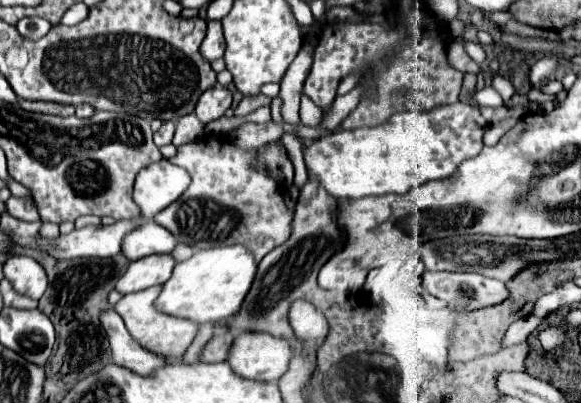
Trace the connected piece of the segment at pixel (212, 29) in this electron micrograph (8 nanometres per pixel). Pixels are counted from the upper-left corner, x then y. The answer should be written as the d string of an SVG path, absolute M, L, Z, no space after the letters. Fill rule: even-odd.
M209 20L207 22L207 36L201 46L201 54L213 62L215 58L221 58L225 52L225 38L223 38L223 28L219 20Z

